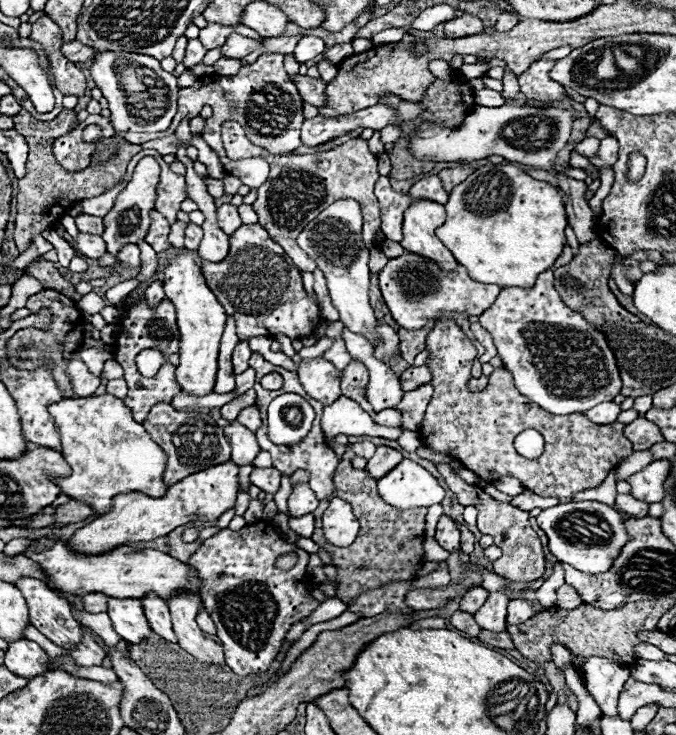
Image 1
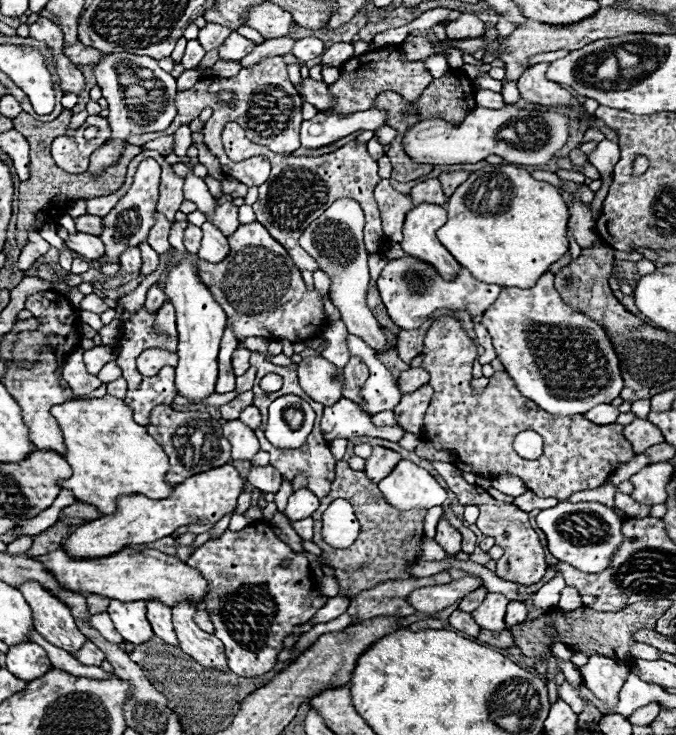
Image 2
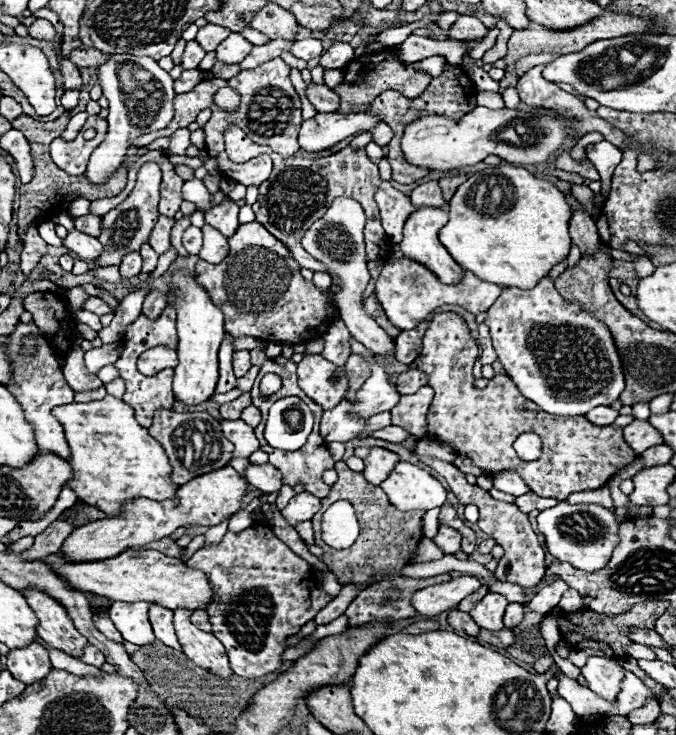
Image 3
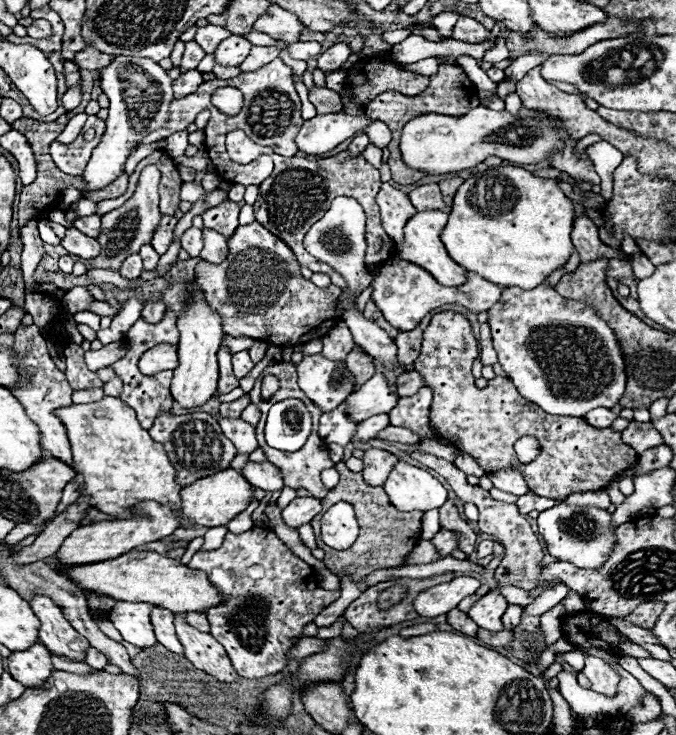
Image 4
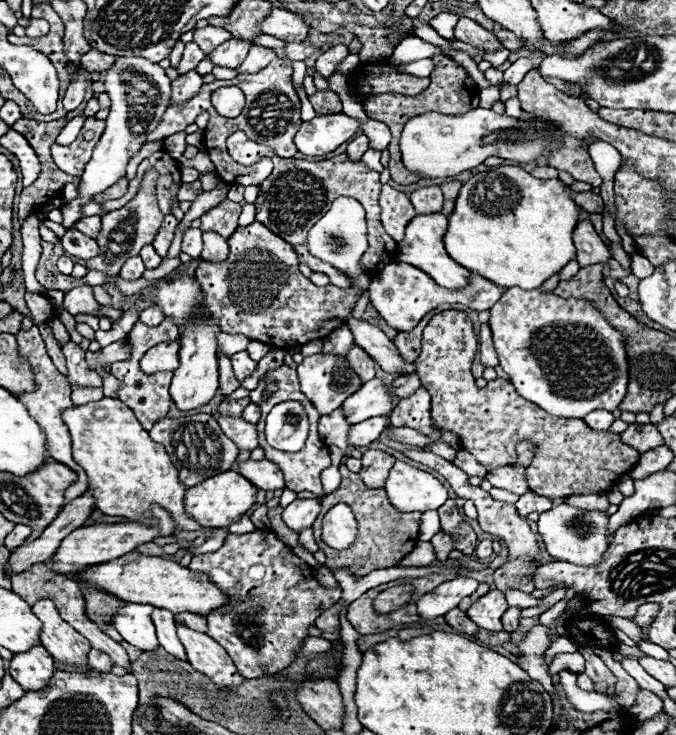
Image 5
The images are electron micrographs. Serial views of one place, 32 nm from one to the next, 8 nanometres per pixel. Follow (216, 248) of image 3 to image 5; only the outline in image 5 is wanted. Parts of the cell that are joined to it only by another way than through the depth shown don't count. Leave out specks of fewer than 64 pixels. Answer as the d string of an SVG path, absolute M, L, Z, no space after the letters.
M204 232L204 250L202 250L202 260L226 260L228 256L228 244L226 238L222 238L220 234L214 232Z

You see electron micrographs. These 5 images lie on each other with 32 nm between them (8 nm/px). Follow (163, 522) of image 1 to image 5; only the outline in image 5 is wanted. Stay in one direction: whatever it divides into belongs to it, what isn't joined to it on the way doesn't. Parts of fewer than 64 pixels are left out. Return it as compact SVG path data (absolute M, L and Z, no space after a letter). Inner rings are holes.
M228 470L228 472L222 472L218 476L204 480L202 484L194 488L188 488L186 498L184 498L184 508L204 528L228 528L252 508L252 504L256 502L256 494L258 494L256 486L252 486L236 470ZM154 506L152 512L158 518L158 526L146 526L146 524L140 524L140 522L124 522L124 524L94 524L94 526L84 526L84 528L74 530L70 536L66 536L66 540L62 540L58 552L50 558L48 568L54 574L74 578L78 572L84 572L90 566L98 566L98 564L116 560L116 558L132 552L140 544L152 542L158 536L166 536L172 530L170 516L160 506Z

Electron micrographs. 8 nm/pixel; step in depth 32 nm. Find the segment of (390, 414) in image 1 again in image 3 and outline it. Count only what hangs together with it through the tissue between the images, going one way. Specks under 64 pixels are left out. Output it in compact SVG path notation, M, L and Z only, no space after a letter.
M382 412L382 414L370 416L370 418L366 420L366 428L362 430L360 438L368 438L370 432L376 432L378 428L386 428L386 426L390 426L390 424L392 424L392 422L390 422L390 412Z

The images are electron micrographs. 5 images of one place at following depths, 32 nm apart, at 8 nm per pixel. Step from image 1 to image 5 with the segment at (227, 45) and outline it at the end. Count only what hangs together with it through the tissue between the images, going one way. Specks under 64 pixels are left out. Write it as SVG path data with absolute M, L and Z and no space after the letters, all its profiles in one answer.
M230 38L212 50L208 54L208 60L220 68L238 68L238 64L242 64L242 60L246 58L248 50L250 50L248 42Z

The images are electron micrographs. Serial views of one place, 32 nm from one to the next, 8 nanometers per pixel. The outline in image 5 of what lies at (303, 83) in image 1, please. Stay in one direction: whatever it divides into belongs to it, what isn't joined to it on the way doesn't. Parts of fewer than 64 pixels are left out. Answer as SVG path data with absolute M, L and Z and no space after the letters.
M316 92L310 96L310 104L314 106L316 114L326 114L326 112L342 112L342 102L336 92Z

